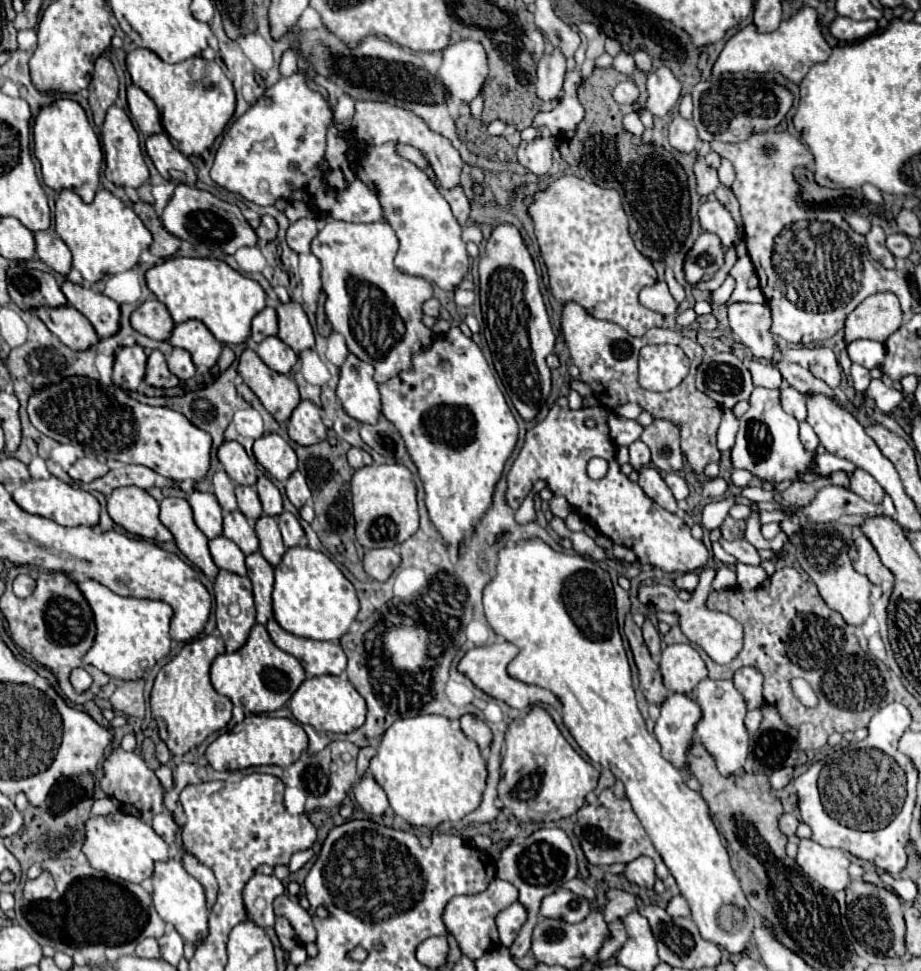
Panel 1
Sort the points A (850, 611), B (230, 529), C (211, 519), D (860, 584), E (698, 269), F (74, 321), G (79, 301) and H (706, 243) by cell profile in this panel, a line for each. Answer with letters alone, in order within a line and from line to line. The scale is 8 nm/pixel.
A D
B
C
E H
F
G

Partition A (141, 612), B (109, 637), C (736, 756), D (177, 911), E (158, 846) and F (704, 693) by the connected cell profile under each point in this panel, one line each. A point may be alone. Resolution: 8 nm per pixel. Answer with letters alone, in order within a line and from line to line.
A B
C F
D
E

